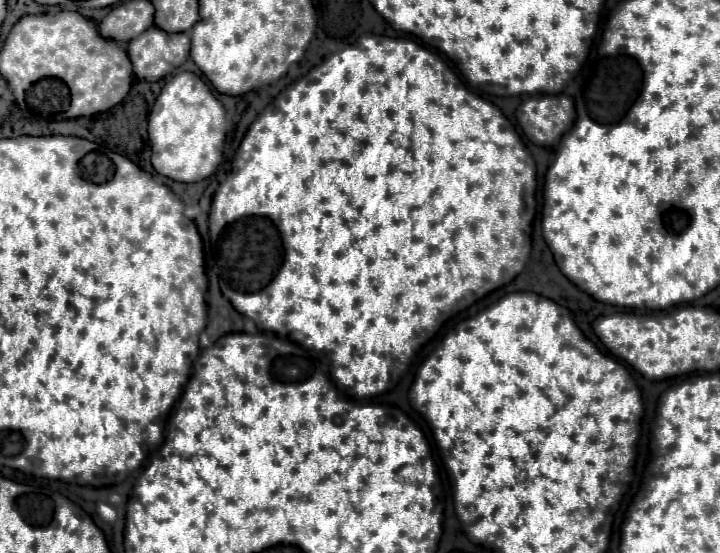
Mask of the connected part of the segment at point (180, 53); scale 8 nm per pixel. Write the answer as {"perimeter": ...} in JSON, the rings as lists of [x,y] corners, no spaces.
{"perimeter":[[[156,27],[146,29],[126,47],[134,65],[134,77],[140,81],[160,81],[188,59],[188,33],[164,33]]]}

